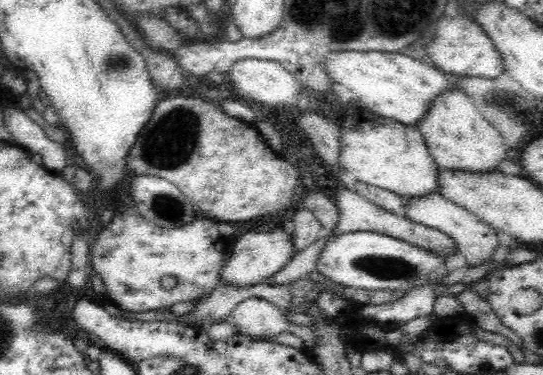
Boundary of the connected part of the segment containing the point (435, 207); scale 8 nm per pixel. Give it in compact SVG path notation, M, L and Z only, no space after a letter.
M439 193L405 200L406 217L417 224L441 230L455 241L456 252L464 256L467 265L474 267L483 263L489 264L494 250L499 246L497 231L479 217L471 214L466 208L455 204Z

